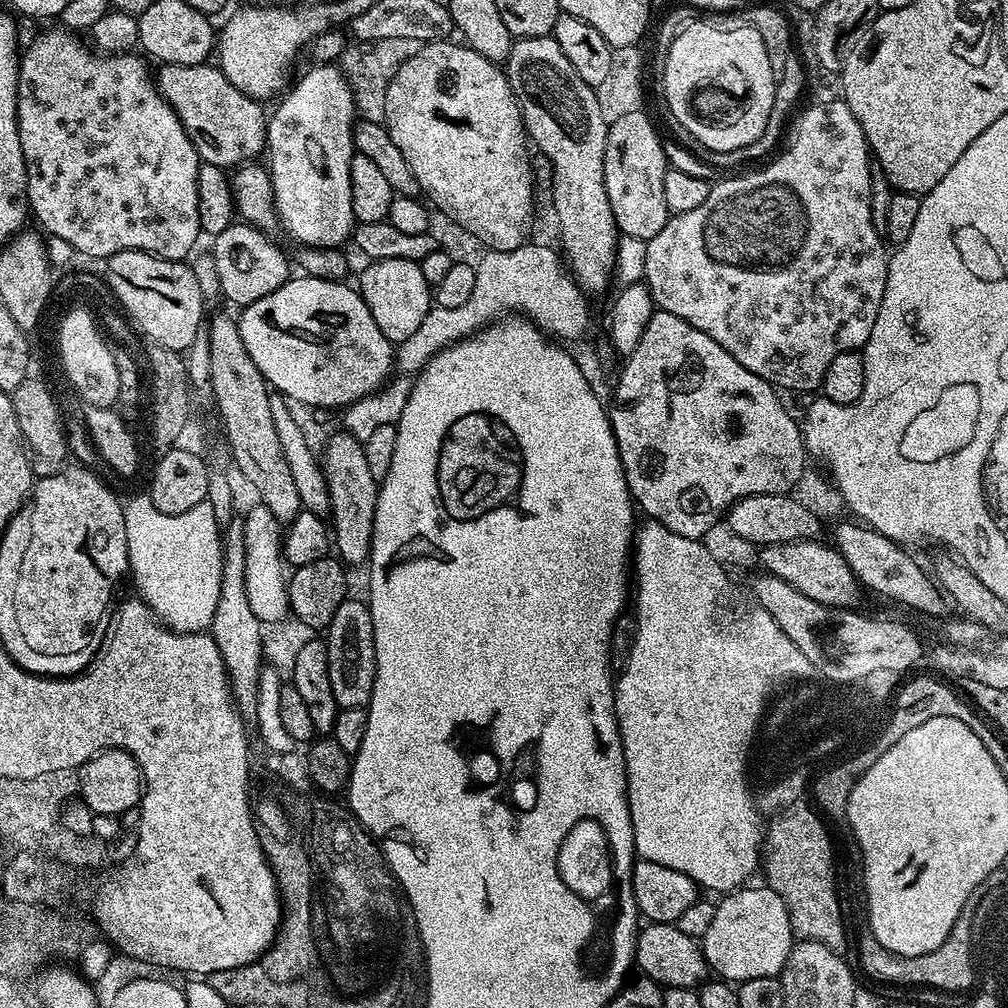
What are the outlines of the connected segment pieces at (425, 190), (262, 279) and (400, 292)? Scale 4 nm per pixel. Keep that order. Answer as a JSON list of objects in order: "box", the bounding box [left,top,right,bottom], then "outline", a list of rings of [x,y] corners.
[{"box":[383,39,533,251],"outline":[[[451,39],[421,43],[414,58],[406,58],[396,67],[386,90],[383,125],[394,138],[394,146],[402,150],[410,170],[414,170],[423,199],[435,211],[437,208],[462,231],[481,240],[485,249],[512,251],[529,239],[533,222],[530,140],[524,131],[524,119],[505,69],[463,42],[452,43]]]},{"box":[210,222,290,306],"outline":[[[243,222],[228,224],[226,230],[222,230],[222,234],[215,236],[211,241],[210,255],[214,262],[214,270],[218,270],[220,296],[223,299],[226,298],[230,303],[237,304],[237,306],[253,304],[258,298],[266,298],[266,294],[274,294],[274,290],[278,290],[278,286],[282,286],[290,279],[290,272],[288,272],[290,256],[287,256],[272,239],[273,237],[269,233],[260,232],[254,226]]]},{"box":[358,258,434,346],"outline":[[[386,258],[371,261],[367,267],[360,276],[358,291],[370,314],[374,314],[378,330],[382,330],[382,334],[386,334],[386,338],[397,346],[404,339],[410,338],[410,334],[421,325],[428,309],[434,304],[433,289],[426,282],[426,278],[422,278],[422,270],[417,261]]]}]

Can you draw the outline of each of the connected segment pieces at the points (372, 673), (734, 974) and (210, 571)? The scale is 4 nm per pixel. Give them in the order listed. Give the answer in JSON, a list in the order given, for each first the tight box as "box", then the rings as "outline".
[{"box":[326,598,376,709],"outline":[[[346,598],[326,629],[328,661],[330,662],[330,687],[334,689],[337,709],[367,708],[372,701],[376,677],[376,651],[372,615],[363,599]]]},{"box":[702,886,794,982],"outline":[[[741,886],[735,892],[727,893],[724,901],[719,901],[714,910],[714,918],[710,921],[710,930],[706,930],[702,947],[704,949],[704,961],[709,969],[719,979],[725,982],[743,982],[754,978],[779,977],[780,971],[786,966],[786,958],[790,954],[794,943],[794,933],[790,914],[786,910],[786,902],[774,894],[774,890],[767,886],[752,888],[753,886]]]},{"box":[124,494,222,632],"outline":[[[140,494],[124,504],[126,542],[130,577],[136,583],[139,599],[148,605],[153,616],[173,632],[203,632],[211,629],[222,582],[222,532],[215,525],[214,513],[207,502],[182,514],[162,514],[154,508],[147,494]]]}]

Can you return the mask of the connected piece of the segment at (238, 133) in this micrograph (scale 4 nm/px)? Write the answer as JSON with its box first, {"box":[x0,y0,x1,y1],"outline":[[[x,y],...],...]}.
{"box":[154,62,268,170],"outline":[[[212,62],[194,66],[160,64],[154,79],[162,98],[178,114],[201,161],[225,170],[255,161],[268,143],[268,121],[261,101],[242,94]]]}

